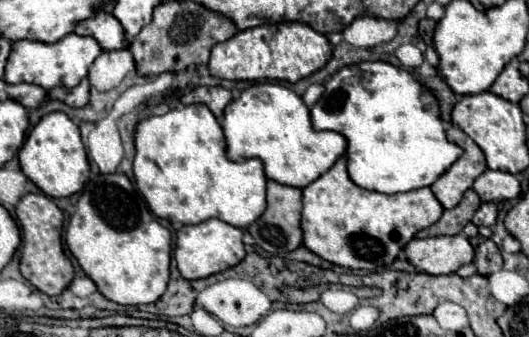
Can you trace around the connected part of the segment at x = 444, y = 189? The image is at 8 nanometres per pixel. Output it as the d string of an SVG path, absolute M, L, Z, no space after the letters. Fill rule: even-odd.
M451 125L447 129L447 139L457 143L463 149L463 155L431 185L431 191L445 209L453 209L463 193L471 189L473 181L487 169L487 163L483 151L459 127Z

